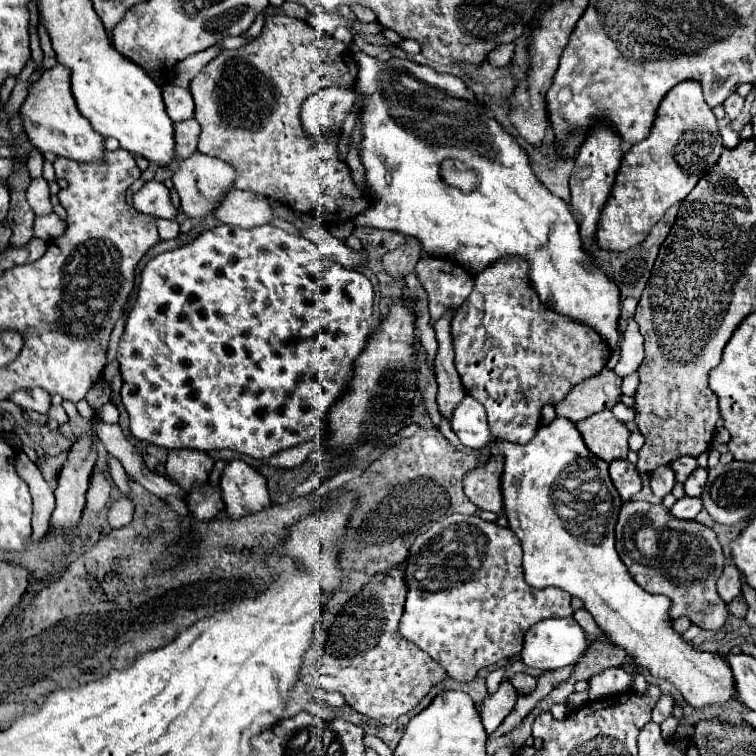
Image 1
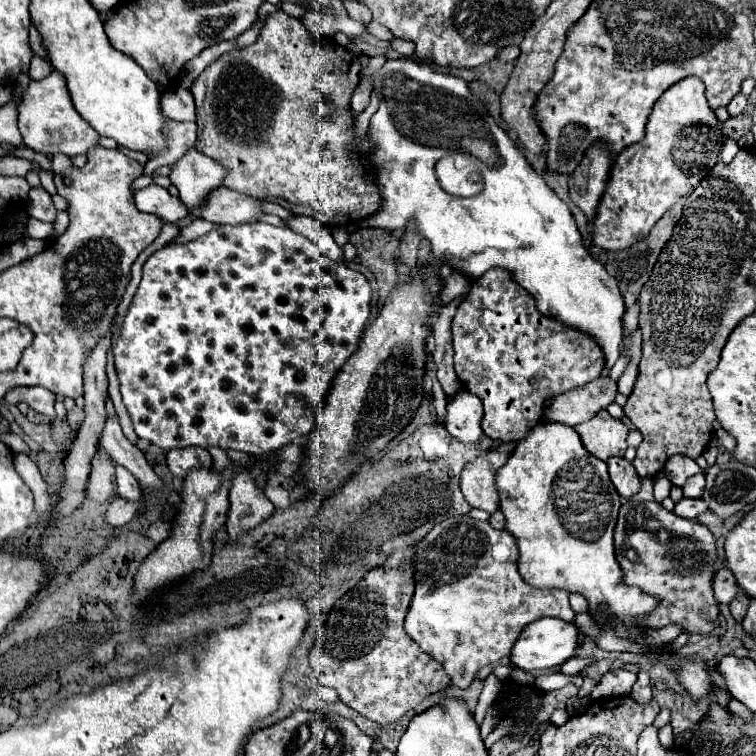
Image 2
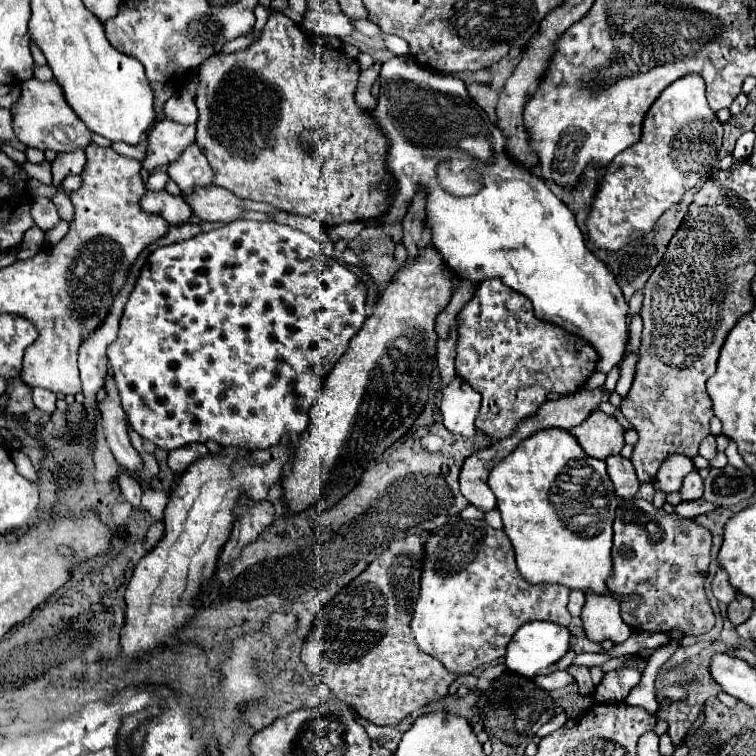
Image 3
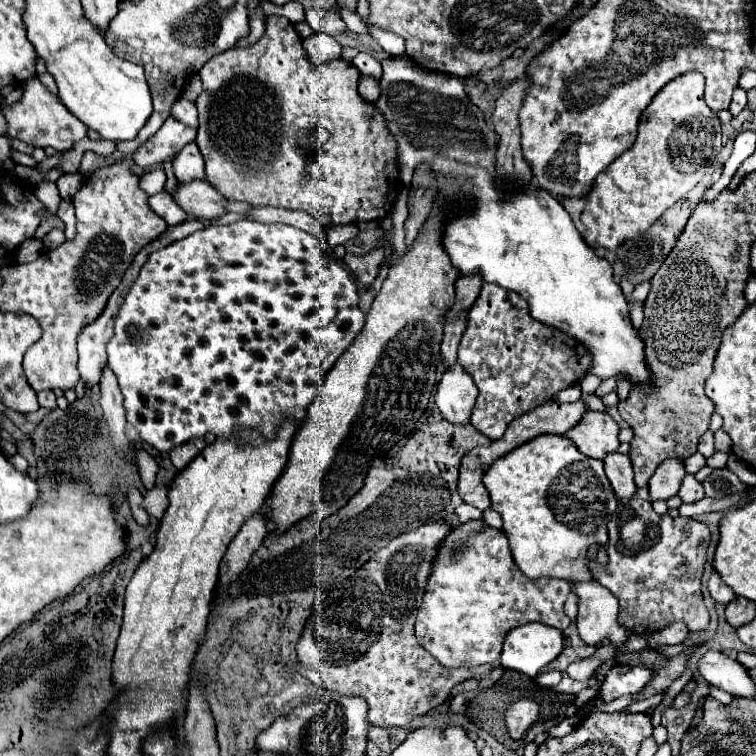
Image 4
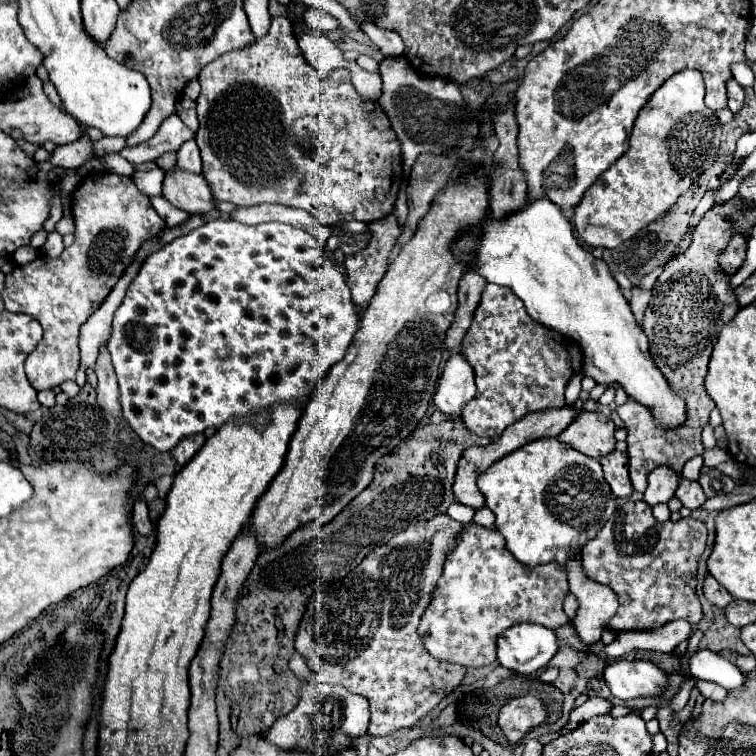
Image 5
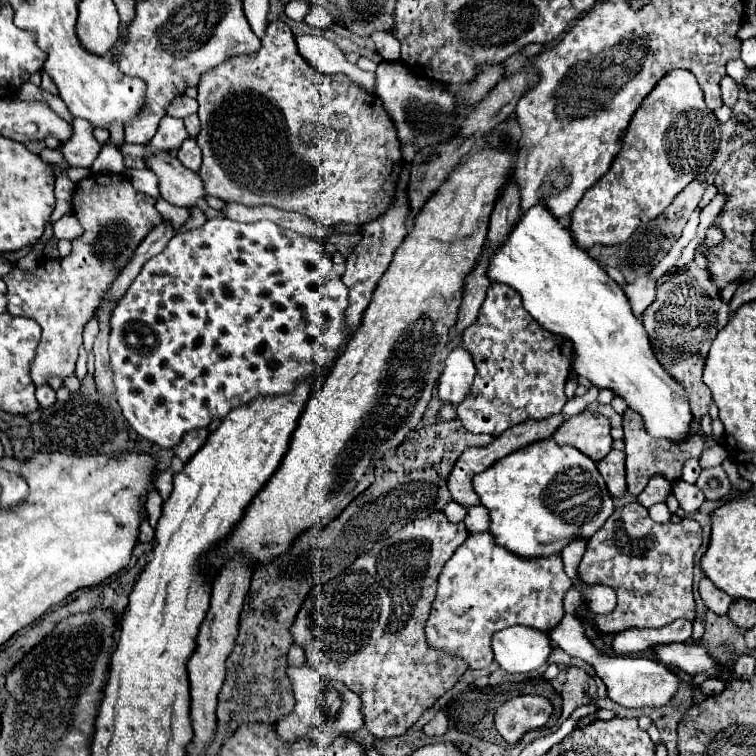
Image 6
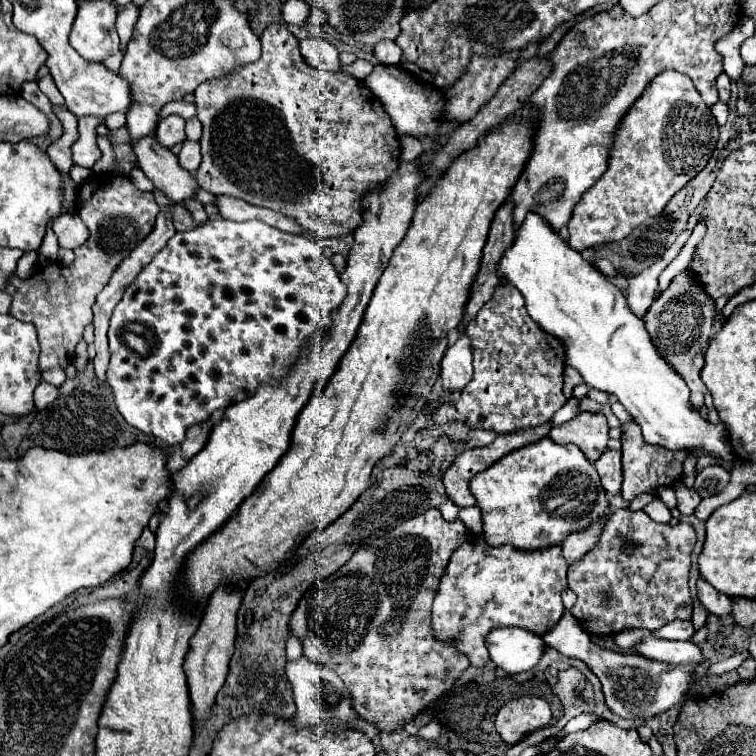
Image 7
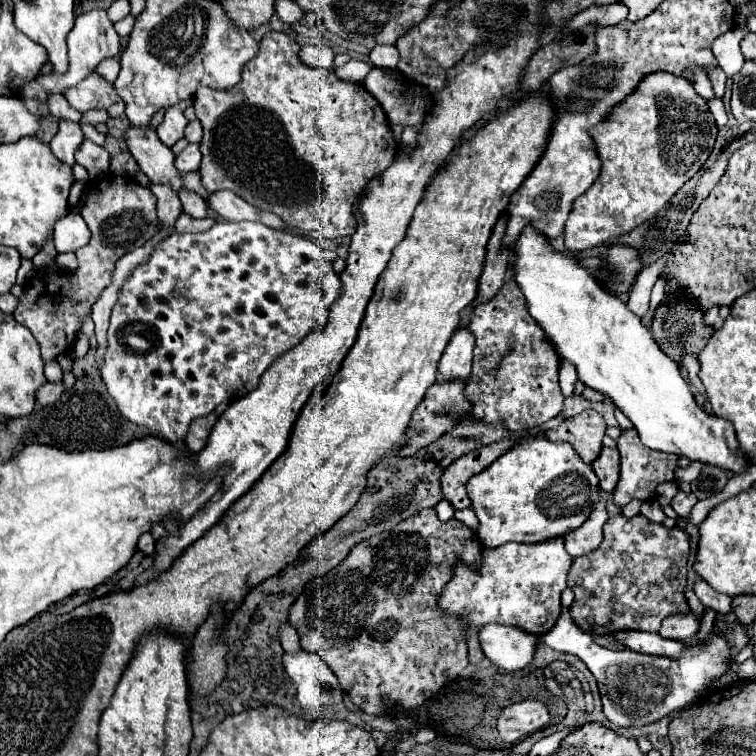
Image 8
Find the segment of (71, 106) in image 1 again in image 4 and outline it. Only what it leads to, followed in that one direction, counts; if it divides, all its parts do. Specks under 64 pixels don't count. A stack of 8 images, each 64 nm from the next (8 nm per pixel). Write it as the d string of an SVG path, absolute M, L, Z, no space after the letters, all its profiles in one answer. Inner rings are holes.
M36 76L24 82L24 96L16 104L2 108L2 112L8 122L8 134L30 146L38 148L52 146L58 152L66 152L88 134L88 128L60 102L58 94L50 92Z

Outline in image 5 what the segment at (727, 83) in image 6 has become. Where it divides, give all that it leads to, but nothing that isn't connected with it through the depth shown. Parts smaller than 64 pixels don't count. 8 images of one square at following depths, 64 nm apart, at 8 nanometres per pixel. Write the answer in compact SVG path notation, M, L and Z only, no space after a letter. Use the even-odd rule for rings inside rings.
M730 80L730 84L728 84L728 100L730 100L730 102L728 102L728 108L730 108L734 114L742 110L744 98L746 98L744 88L738 86L734 80Z

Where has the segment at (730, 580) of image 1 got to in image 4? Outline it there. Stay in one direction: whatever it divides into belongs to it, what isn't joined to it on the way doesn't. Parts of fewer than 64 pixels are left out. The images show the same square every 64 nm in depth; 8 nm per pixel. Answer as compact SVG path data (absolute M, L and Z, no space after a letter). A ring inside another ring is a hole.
M712 574L710 580L708 580L708 590L710 590L710 596L720 602L720 604L728 604L736 594L732 592L732 588L728 588L722 580L720 580L720 574Z

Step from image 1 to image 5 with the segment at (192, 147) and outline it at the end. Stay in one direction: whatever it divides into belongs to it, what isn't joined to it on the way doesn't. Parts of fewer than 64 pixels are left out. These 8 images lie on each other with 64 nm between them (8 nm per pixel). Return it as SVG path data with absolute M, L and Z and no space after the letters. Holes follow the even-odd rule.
M172 114L162 122L158 132L148 142L138 144L136 148L122 148L118 154L132 164L146 164L154 162L166 152L176 152L190 138L194 138L194 132L184 126L176 114Z

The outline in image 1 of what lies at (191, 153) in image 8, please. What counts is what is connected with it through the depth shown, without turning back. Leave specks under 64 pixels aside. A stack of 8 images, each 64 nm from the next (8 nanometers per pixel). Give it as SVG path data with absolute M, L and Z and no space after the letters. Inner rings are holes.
M194 152L192 158L180 160L180 168L176 168L176 172L172 176L174 188L178 190L180 202L182 202L180 210L182 210L182 214L186 214L188 218L194 218L194 220L204 220L206 216L210 216L220 206L220 202L226 198L226 194L234 188L234 180L236 180L234 166L230 166L218 158L200 154L200 152Z

